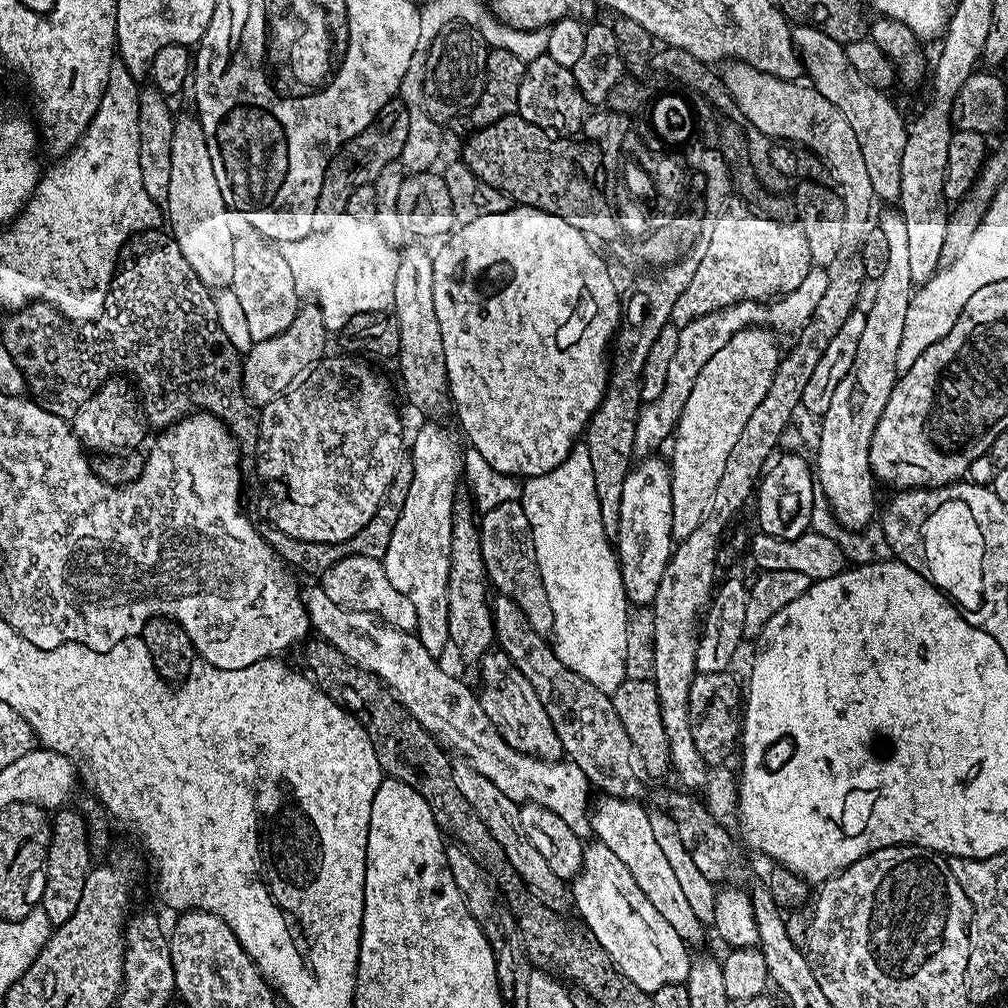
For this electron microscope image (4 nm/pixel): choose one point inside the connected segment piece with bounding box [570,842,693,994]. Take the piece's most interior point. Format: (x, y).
(620, 918)

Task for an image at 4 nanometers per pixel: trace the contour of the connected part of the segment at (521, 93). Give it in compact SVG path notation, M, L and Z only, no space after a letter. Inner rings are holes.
M547 54L527 61L522 86L518 86L518 115L526 122L543 128L560 138L572 138L579 133L586 119L586 105L574 82L571 68L558 66Z

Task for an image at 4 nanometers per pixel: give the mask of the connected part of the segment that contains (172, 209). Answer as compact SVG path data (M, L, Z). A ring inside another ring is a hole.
M189 114L181 120L179 117L175 125L170 148L166 220L172 223L170 232L176 237L182 258L190 262L200 281L209 290L227 288L234 274L234 242L237 233L232 232L233 217L222 198L222 190L218 190L218 178L214 178L214 162L210 162L210 146L206 146L199 119Z

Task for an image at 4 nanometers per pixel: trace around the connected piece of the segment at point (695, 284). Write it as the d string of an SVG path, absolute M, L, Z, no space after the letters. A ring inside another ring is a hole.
M729 199L710 225L710 247L690 286L674 302L671 323L683 326L743 300L768 302L782 297L793 292L813 266L810 246L806 246L806 234L802 234L799 223L778 224L757 214L743 199Z

